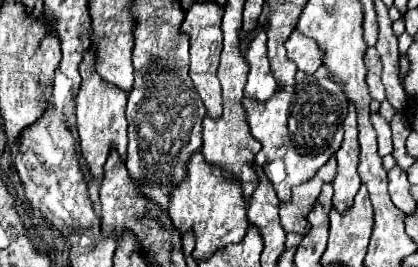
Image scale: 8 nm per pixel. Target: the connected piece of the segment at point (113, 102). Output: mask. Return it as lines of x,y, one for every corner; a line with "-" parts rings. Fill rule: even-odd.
85,52
83,62
79,64
81,72
81,86
77,94
77,130
81,140
81,156
89,162
91,174
101,180
103,164
107,162
111,146
117,148
119,156
125,158
127,150
127,120
125,120
125,104
127,92
115,88
113,84
103,84
101,76
95,72
95,52

